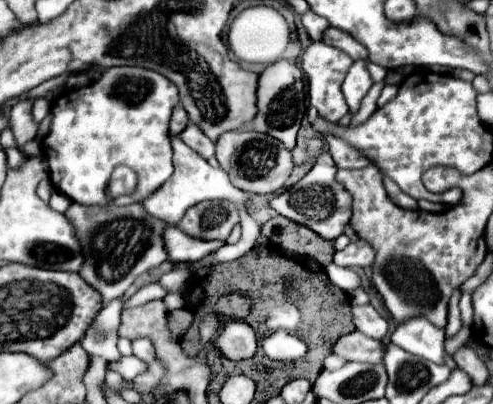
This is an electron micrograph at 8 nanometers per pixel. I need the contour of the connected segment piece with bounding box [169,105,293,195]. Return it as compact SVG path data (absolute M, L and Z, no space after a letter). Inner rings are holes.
M177 105L173 109L171 121L169 121L169 133L179 135L185 129L179 135L183 139L183 143L189 145L203 159L211 159L215 155L219 165L227 171L227 175L231 177L235 187L249 191L249 193L265 195L265 193L275 193L289 179L289 175L293 171L291 153L285 151L285 147L281 147L281 143L277 143L277 139L273 139L269 135L261 135L257 131L229 131L229 133L221 135L221 139L217 139L217 143L211 143L209 137L203 135L203 131L197 125L193 125L193 123L187 125L187 123L189 123L187 111L181 105ZM255 185L269 185L269 187L255 187Z

